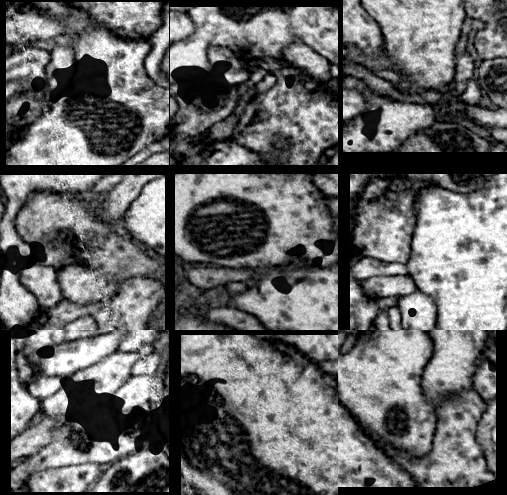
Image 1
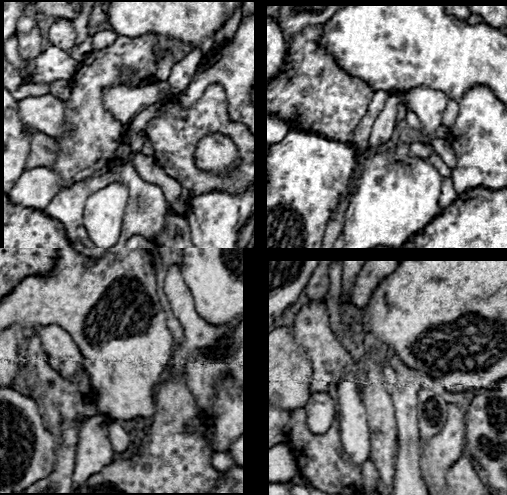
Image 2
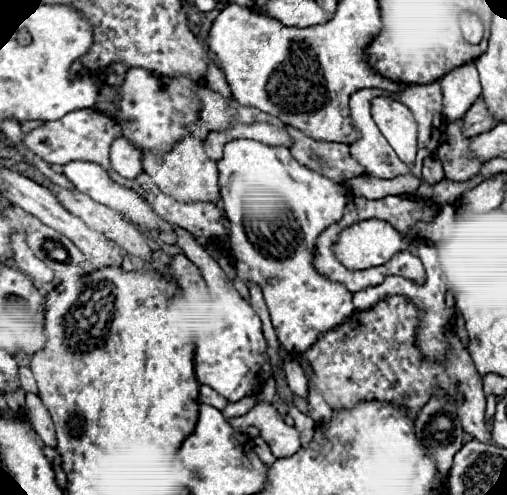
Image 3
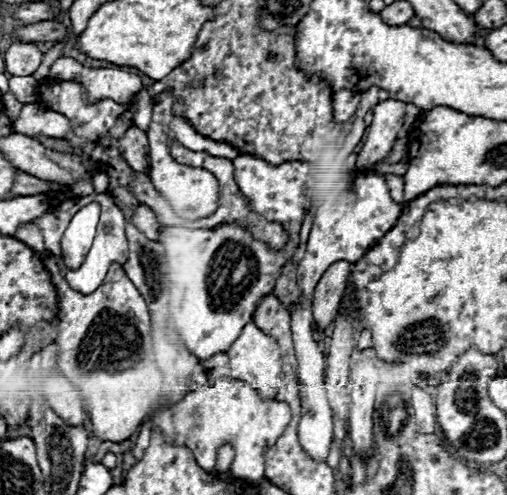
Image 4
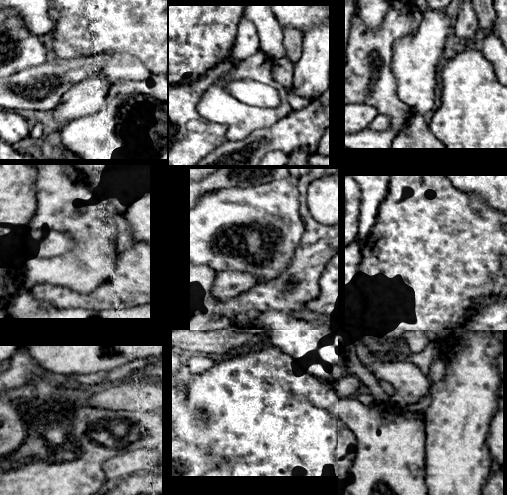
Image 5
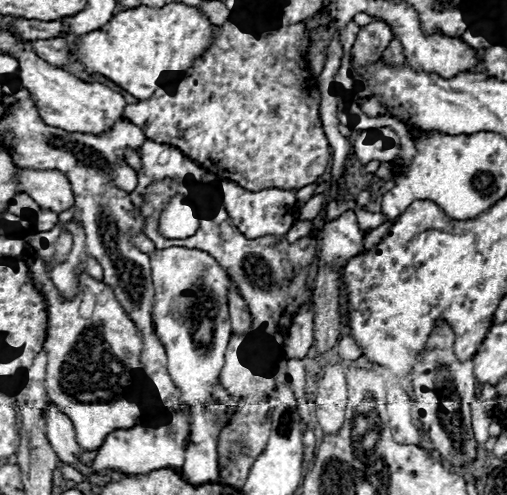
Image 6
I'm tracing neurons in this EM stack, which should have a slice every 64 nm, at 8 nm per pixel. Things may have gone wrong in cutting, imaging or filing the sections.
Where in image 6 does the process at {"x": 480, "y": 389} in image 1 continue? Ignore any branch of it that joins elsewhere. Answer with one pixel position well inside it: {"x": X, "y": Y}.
{"x": 498, "y": 61}

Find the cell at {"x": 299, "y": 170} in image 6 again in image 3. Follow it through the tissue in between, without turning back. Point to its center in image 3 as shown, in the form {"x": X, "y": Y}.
{"x": 372, "y": 354}

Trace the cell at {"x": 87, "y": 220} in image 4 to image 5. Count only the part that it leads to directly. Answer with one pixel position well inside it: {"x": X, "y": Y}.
{"x": 260, "y": 95}

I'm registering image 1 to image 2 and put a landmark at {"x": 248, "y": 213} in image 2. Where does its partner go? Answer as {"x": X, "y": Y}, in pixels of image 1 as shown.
{"x": 242, "y": 200}

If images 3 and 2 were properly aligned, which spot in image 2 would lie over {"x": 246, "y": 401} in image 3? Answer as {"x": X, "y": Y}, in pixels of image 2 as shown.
{"x": 426, "y": 161}

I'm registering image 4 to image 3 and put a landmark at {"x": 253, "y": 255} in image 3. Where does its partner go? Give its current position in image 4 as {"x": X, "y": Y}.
{"x": 268, "y": 260}

